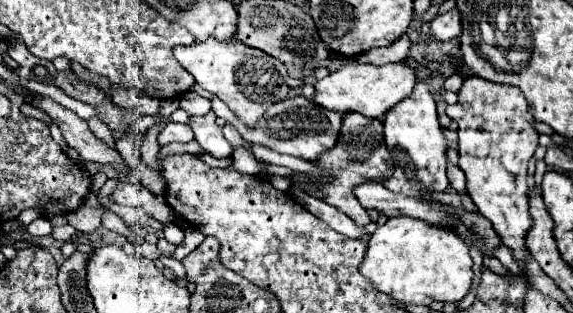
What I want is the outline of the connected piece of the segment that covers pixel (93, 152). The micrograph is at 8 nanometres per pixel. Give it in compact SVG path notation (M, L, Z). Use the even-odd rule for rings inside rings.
M33 95L33 99L29 101L31 105L43 109L61 129L65 141L69 147L73 147L81 161L97 161L97 163L109 163L117 169L119 175L127 175L129 169L123 163L121 155L117 153L117 149L111 149L107 143L99 141L87 127L87 123L83 119L79 119L73 111L61 107L59 103L41 97L41 95Z

